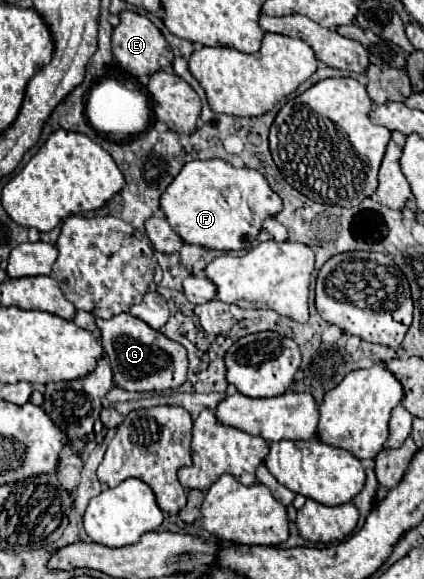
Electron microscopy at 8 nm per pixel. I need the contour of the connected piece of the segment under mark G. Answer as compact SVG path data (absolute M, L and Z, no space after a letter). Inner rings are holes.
M120 313L112 319L96 319L96 325L102 333L102 347L110 359L118 387L126 391L164 391L176 389L186 381L188 357L180 343L170 341L130 313Z

